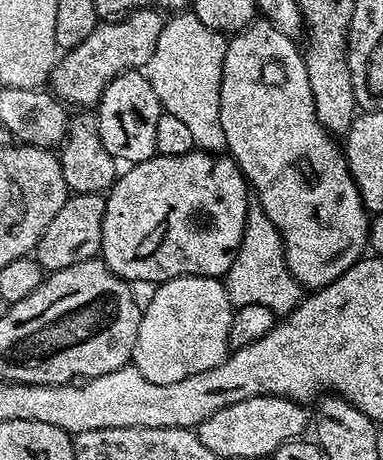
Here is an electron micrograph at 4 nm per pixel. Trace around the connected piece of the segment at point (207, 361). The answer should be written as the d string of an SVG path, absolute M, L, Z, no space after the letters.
M190 274L158 283L152 290L155 291L151 299L145 302L139 315L139 331L135 341L133 364L141 376L145 376L145 380L153 380L153 384L177 384L177 380L185 380L185 376L197 376L222 364L232 349L229 328L235 315L224 283L217 278L198 278Z

